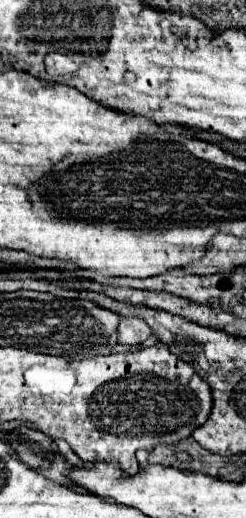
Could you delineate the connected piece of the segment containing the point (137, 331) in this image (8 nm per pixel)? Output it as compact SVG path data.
M138 318L120 320L120 330L118 330L120 344L142 344L148 338L152 338L152 332L144 320L138 320Z

